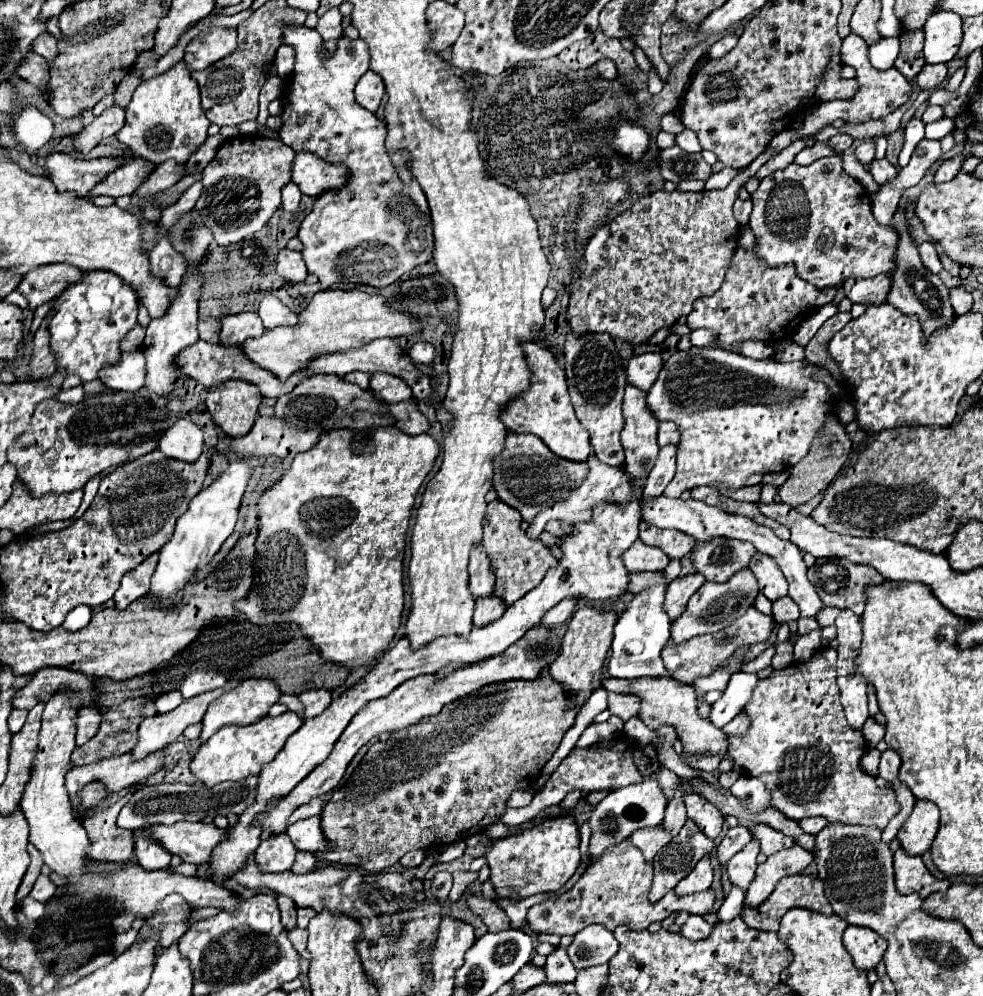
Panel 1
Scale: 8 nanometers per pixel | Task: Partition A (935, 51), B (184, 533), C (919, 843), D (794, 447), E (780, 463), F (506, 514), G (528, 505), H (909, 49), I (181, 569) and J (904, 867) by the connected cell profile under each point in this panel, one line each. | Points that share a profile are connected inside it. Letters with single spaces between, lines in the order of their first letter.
A
B I
C
D E
F
G
H
J

